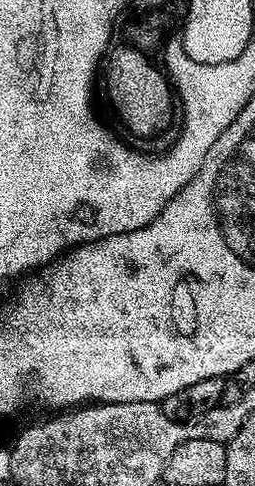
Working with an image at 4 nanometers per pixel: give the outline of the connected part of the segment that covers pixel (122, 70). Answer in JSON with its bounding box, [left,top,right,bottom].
[103,44,174,136]

